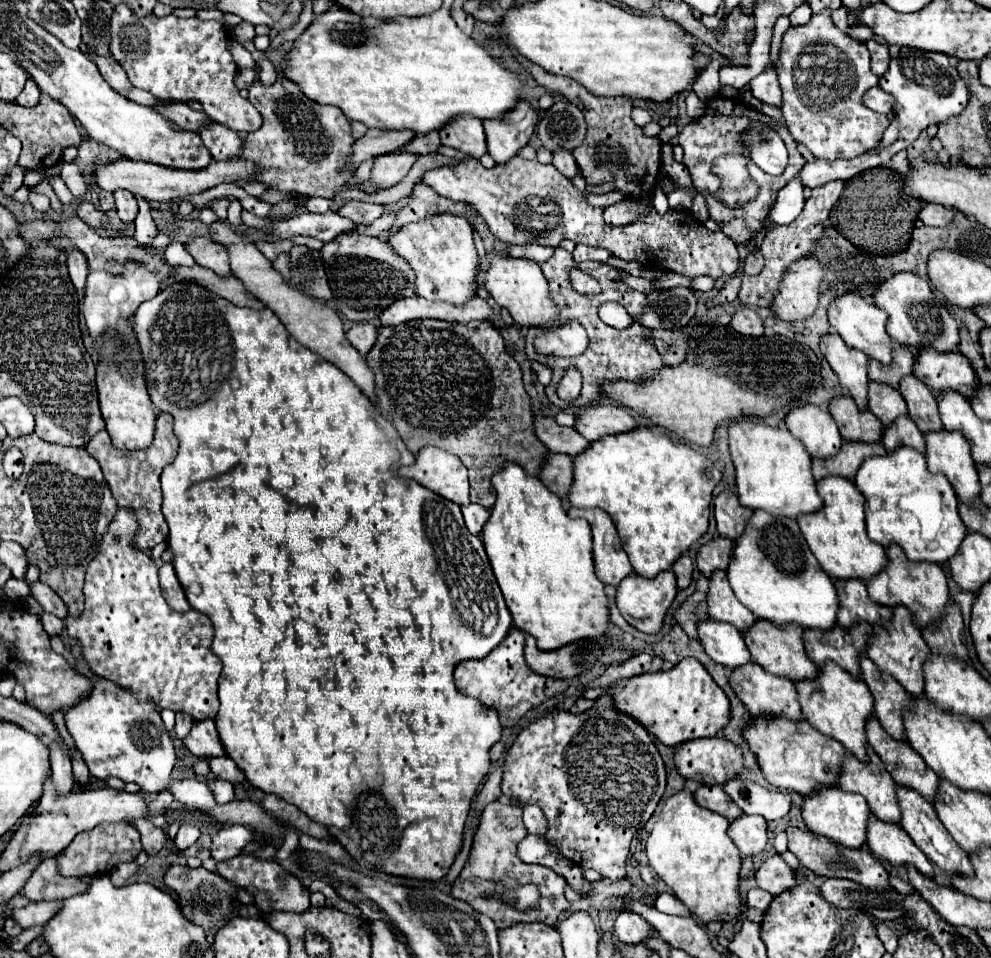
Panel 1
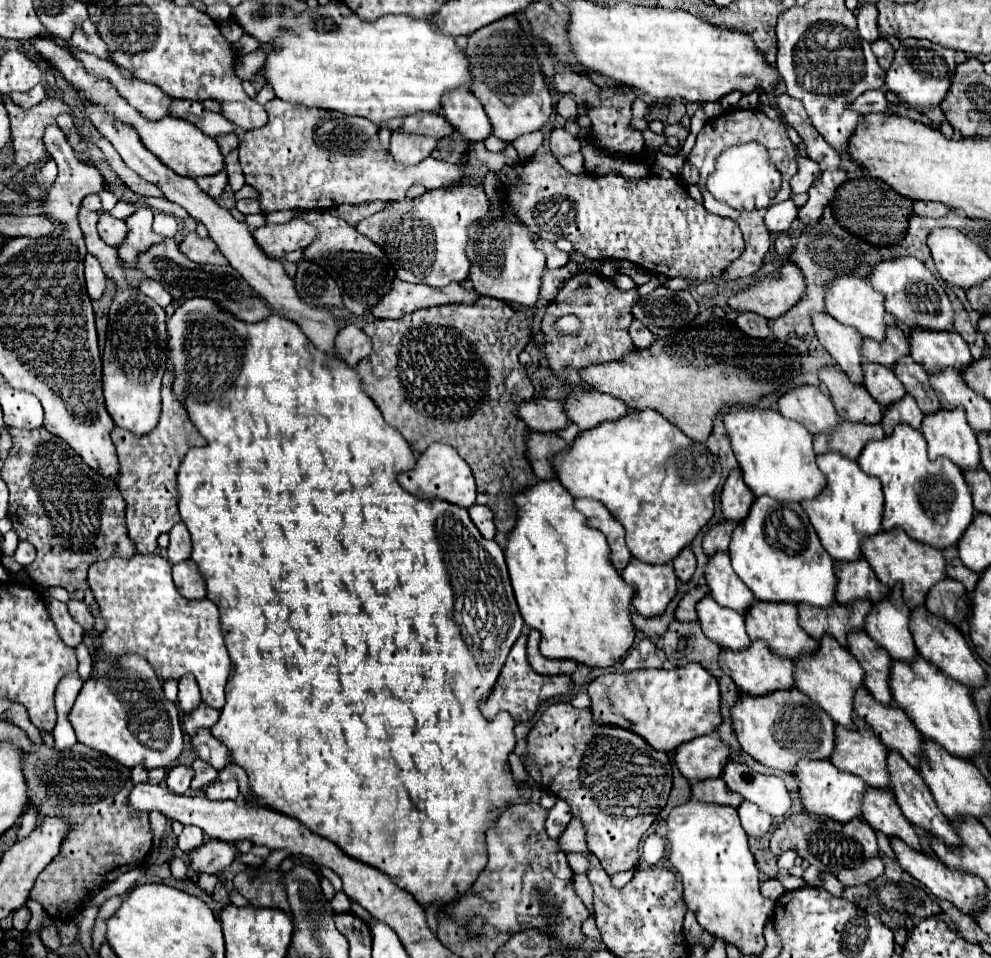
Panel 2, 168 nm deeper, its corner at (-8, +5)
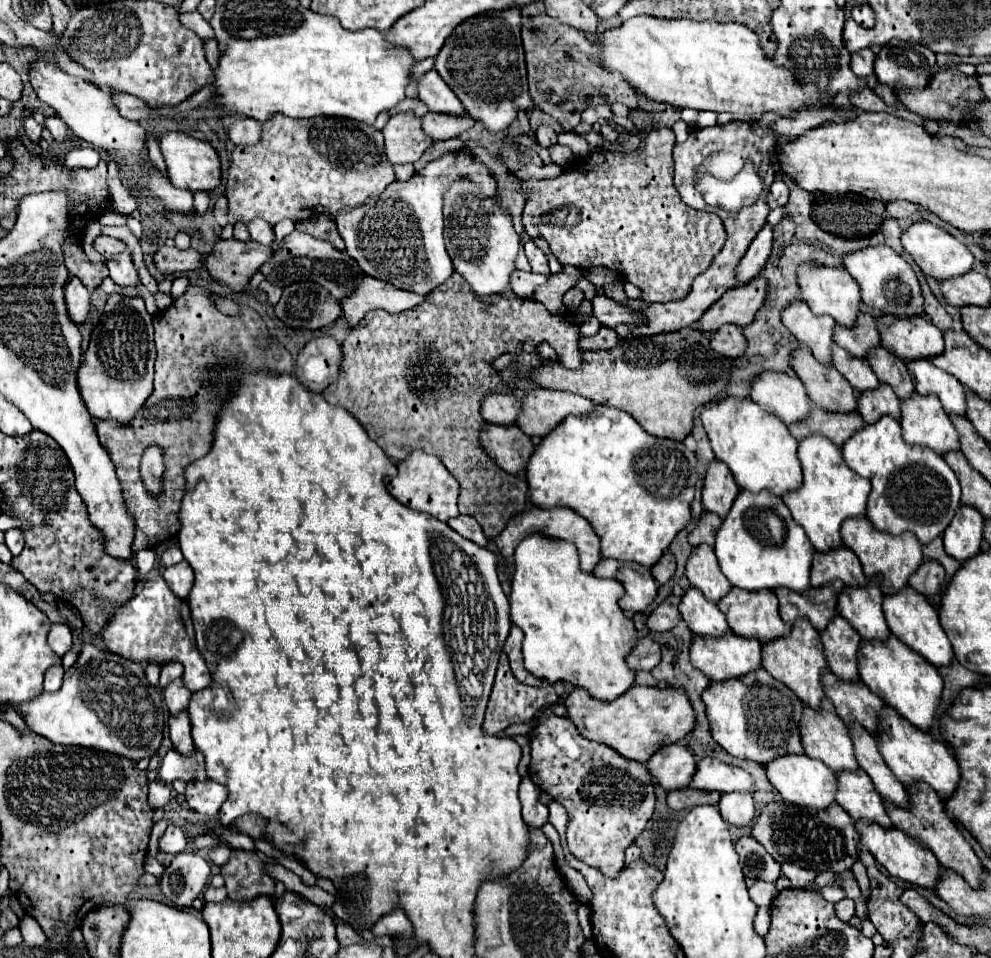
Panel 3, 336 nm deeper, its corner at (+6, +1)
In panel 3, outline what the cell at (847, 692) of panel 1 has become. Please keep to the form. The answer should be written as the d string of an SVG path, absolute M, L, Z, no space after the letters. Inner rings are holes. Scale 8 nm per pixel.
M796 619L790 635L784 635L782 639L774 639L774 643L762 643L762 653L764 653L762 665L774 679L790 687L810 707L820 707L820 701L824 697L820 673L822 669L826 669L826 659L822 653L820 633L812 627L808 619Z

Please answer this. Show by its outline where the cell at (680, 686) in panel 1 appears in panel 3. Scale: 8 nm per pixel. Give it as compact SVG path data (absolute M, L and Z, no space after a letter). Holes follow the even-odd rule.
M634 685L630 691L614 699L612 703L596 701L588 695L586 689L576 687L566 699L568 717L578 727L580 735L604 743L618 751L626 759L646 763L660 747L684 739L694 729L694 709L682 689L666 687L642 687Z

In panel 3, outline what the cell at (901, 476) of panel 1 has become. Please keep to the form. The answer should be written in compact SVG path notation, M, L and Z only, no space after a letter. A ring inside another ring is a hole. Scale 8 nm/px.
M884 415L878 423L864 425L842 445L844 461L852 471L872 481L866 517L876 529L888 533L912 531L920 543L930 543L942 535L960 507L960 485L948 463L928 447L904 443L900 423Z

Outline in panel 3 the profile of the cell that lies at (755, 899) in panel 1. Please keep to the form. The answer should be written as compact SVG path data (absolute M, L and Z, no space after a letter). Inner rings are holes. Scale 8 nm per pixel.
M758 881L750 887L750 899L756 903L756 905L770 905L772 899L778 895L778 889L774 883L766 883L766 881Z

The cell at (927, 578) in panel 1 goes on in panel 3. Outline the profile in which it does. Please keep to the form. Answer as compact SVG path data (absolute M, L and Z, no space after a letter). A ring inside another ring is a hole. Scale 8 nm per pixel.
M866 517L846 519L846 523L842 523L842 543L858 555L868 579L880 575L880 589L884 595L900 591L908 583L908 577L922 565L922 545L914 535L890 535L878 531Z

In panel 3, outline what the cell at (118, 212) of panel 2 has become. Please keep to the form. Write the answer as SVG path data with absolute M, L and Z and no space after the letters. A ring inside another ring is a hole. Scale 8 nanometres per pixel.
M110 295L104 315L100 317L100 323L92 329L90 345L84 353L82 365L76 375L78 389L80 389L80 395L84 399L88 413L96 419L116 419L118 423L126 425L152 393L154 359L156 359L156 347L154 347L152 315L148 315L144 301L140 297L128 299L128 297L120 297L120 295Z

